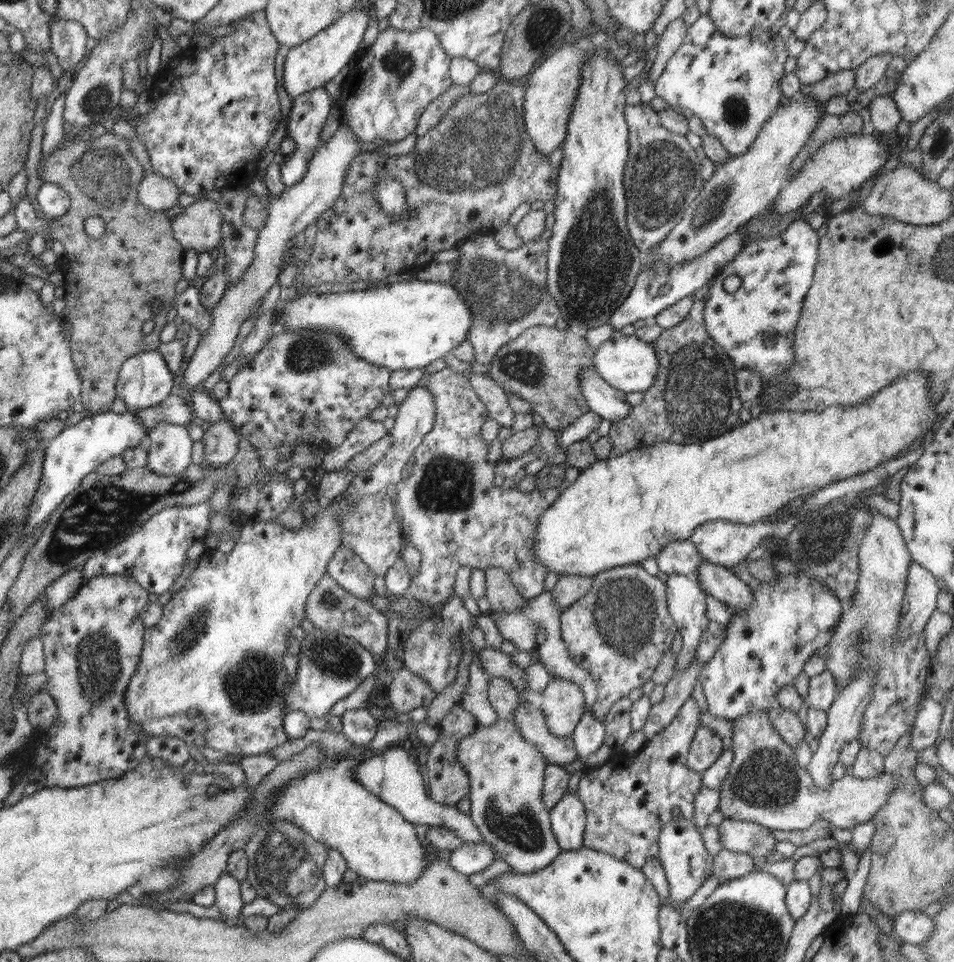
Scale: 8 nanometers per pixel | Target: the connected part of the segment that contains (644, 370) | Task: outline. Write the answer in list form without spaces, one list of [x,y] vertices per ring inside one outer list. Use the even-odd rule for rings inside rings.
[[[614,331],[593,354],[593,368],[612,388],[627,392],[644,392],[656,380],[659,358],[653,343],[642,342],[632,331]]]

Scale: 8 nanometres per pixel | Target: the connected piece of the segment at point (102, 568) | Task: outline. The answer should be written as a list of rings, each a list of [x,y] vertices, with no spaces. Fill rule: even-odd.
[[[207,500],[194,506],[172,506],[153,514],[119,545],[98,552],[83,563],[84,581],[98,575],[124,575],[132,577],[149,593],[164,594],[172,589],[186,564],[186,550],[208,534],[212,513]]]

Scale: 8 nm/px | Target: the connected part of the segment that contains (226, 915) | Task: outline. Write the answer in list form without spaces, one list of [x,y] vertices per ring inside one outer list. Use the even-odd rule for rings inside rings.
[[[224,871],[215,882],[215,904],[222,914],[222,920],[226,924],[240,924],[237,920],[242,905],[240,883],[228,872]]]

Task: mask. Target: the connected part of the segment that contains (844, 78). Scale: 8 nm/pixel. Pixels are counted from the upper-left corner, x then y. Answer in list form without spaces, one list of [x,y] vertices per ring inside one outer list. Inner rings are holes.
[[[842,70],[818,82],[802,85],[801,94],[806,95],[809,99],[814,99],[821,106],[821,111],[824,114],[824,104],[827,100],[833,96],[846,96],[854,86],[855,71]]]

